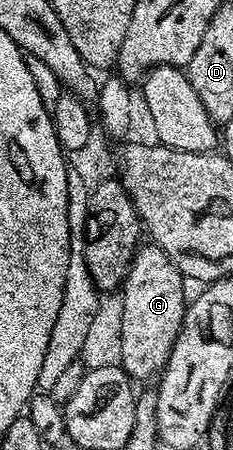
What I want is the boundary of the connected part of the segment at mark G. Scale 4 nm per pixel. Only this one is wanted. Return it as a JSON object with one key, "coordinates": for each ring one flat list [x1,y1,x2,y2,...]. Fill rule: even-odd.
{"coordinates":[[152,241,138,246,119,291,119,296,121,295,119,342,123,345,120,366,128,373,130,380,149,379,152,375,154,378,165,370,184,320,187,306,185,286,187,286,185,276,173,264,171,257,163,253,161,247]]}

